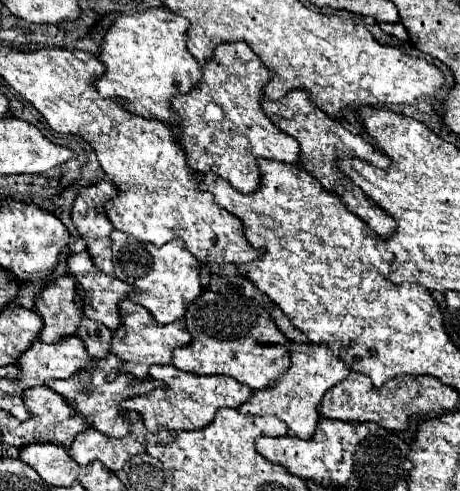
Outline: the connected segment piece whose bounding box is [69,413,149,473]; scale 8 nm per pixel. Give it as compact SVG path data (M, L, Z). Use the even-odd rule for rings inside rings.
M129 413L129 417L133 421L129 435L115 439L97 429L87 429L75 437L69 455L81 465L89 465L99 459L113 473L123 469L123 465L131 457L147 451L147 439L149 439L149 433L143 425L143 417L139 413Z

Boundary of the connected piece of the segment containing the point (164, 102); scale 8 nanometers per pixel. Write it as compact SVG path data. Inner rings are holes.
M149 9L133 15L119 15L101 45L101 63L107 73L97 79L101 97L121 97L129 101L125 107L139 115L151 115L165 123L177 123L179 115L171 107L171 99L199 87L203 71L197 59L187 51L187 19L169 9Z

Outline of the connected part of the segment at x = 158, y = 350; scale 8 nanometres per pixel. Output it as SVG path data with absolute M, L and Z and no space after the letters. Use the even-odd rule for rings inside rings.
M125 299L121 303L123 311L123 327L113 333L113 355L125 361L123 369L115 369L109 373L109 377L117 377L119 373L131 373L137 377L137 383L149 377L149 367L151 365L169 365L173 361L173 351L179 347L185 347L191 343L191 333L187 331L185 319L179 319L169 325L159 325L155 317L141 305L133 303L131 299Z

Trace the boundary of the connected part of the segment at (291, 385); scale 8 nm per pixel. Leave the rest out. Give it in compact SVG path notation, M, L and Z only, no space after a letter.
M291 343L291 367L285 371L283 379L275 383L275 387L267 387L263 391L255 391L255 399L239 407L243 415L273 415L289 425L289 429L299 439L311 439L315 435L319 423L319 403L323 395L341 383L349 375L351 367L341 361L325 343L323 345L301 345Z

